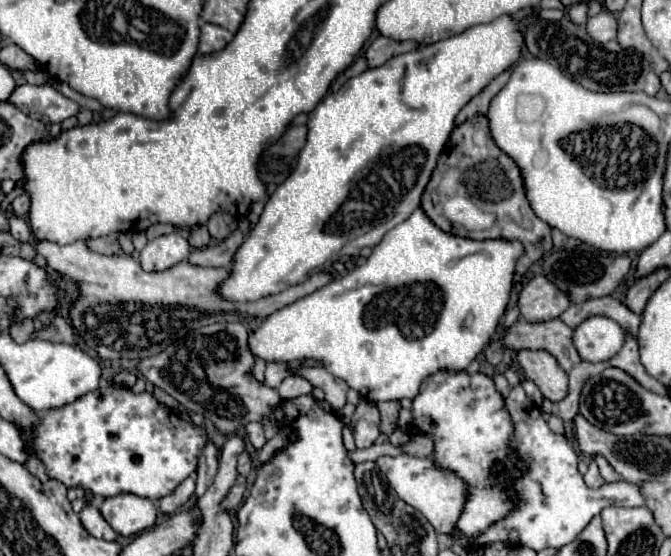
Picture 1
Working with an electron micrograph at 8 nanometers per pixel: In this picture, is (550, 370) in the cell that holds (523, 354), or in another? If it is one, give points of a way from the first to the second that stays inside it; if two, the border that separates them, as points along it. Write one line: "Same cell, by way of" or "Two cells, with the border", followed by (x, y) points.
Same cell, by way of (546, 361)

